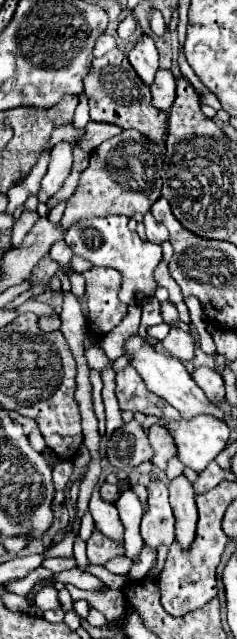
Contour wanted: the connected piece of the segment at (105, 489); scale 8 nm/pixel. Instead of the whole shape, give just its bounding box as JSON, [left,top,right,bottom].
[100,484,120,504]

